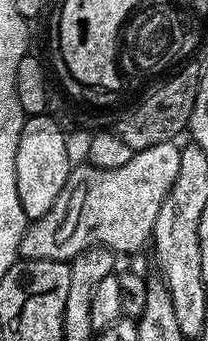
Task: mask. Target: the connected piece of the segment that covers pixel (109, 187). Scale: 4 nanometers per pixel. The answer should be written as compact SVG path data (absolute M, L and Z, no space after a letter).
M165 141L164 143L156 143L156 147L148 147L147 149L135 151L132 159L128 159L128 163L124 163L124 167L98 169L95 165L89 163L81 163L82 165L75 164L68 175L68 183L64 183L64 191L60 191L60 199L56 199L56 203L52 203L52 211L48 211L48 215L44 215L40 220L31 221L27 224L24 235L20 239L20 247L18 248L19 258L27 261L65 261L69 263L73 261L76 255L80 255L86 249L93 249L95 247L113 249L115 254L118 255L122 255L122 253L138 253L145 245L147 248L148 242L154 235L156 215L160 215L160 207L164 204L164 199L168 195L168 191L172 189L172 183L176 181L177 172L180 171L181 154L181 148L174 141Z

